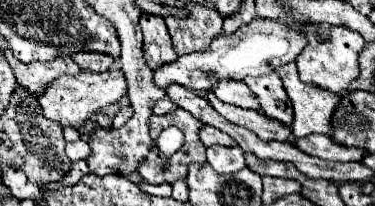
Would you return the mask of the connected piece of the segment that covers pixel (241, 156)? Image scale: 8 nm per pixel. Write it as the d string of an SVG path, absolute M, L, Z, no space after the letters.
M213 145L207 149L207 163L217 171L217 173L235 173L243 169L245 163L245 153L239 145L235 147L221 147Z

